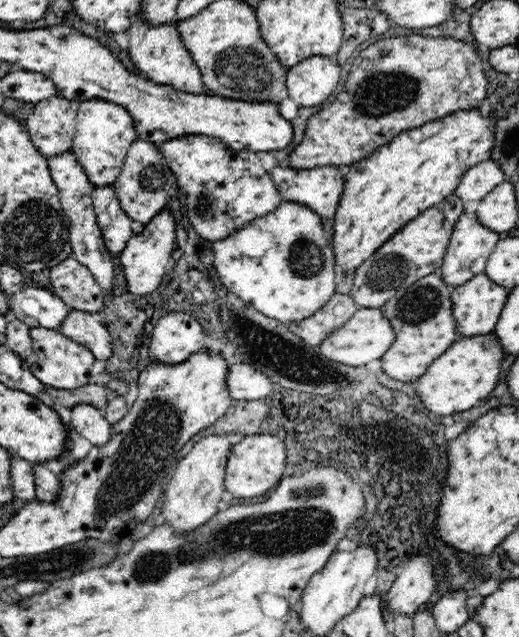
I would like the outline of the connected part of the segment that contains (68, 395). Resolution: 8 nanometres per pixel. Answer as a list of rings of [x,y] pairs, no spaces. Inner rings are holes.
[[[94,381],[74,390],[62,390],[46,386],[46,393],[50,402],[55,401],[69,409],[76,405],[91,405],[103,410],[108,402],[105,398],[105,389],[105,385]]]

